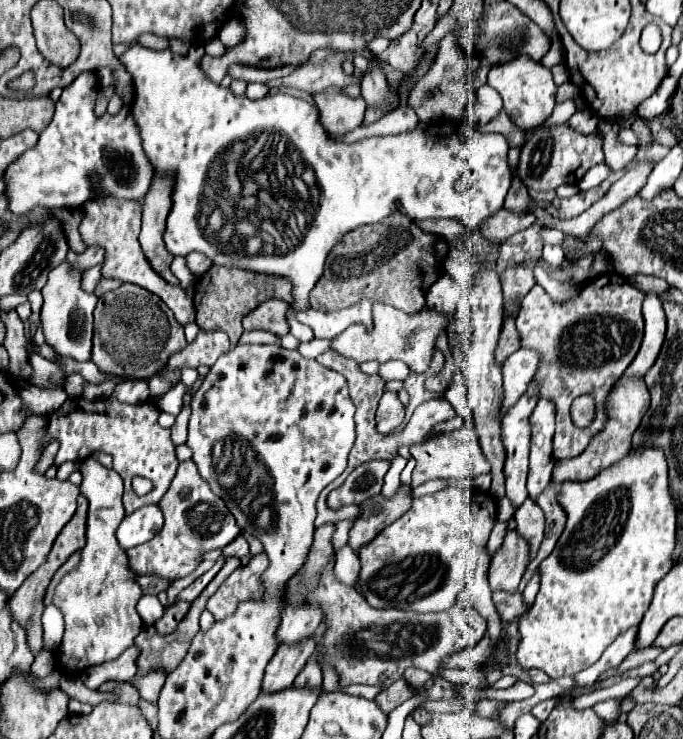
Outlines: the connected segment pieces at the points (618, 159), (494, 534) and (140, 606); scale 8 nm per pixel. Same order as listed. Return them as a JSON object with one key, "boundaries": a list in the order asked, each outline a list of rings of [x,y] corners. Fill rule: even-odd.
{"boundaries":[[[[603,119],[599,123],[599,131],[601,131],[601,139],[603,139],[605,163],[613,171],[619,171],[619,169],[625,169],[625,165],[629,161],[635,159],[637,147],[631,147],[631,145],[625,145],[623,141],[619,141],[619,137],[617,137],[617,133],[613,129],[619,129],[617,123],[611,123],[607,119]],[[603,129],[605,129],[605,133],[603,133]]],[[[495,523],[495,527],[493,527],[493,531],[491,531],[491,537],[489,537],[489,541],[487,541],[487,549],[489,549],[489,555],[493,555],[499,547],[501,547],[501,543],[503,543],[503,537],[505,537],[505,533],[507,533],[507,529],[509,529],[509,523]]],[[[143,595],[137,603],[137,611],[139,611],[145,625],[153,625],[163,615],[165,609],[155,595]]]]}

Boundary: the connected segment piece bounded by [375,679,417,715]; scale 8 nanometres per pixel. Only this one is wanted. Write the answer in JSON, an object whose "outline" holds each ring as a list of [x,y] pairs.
{"outline":[[[397,681],[391,687],[387,687],[385,691],[381,691],[375,699],[375,703],[381,707],[381,711],[385,711],[385,715],[389,715],[395,707],[399,707],[401,703],[405,703],[407,699],[411,699],[417,691],[407,683],[407,681]]]}

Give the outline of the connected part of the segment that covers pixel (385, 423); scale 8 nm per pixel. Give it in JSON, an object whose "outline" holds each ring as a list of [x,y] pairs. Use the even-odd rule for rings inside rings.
{"outline":[[[385,393],[377,407],[377,431],[391,433],[395,427],[401,425],[405,415],[405,407],[399,403],[395,393]]]}

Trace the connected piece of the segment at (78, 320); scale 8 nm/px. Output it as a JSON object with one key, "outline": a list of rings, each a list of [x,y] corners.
{"outline":[[[71,263],[57,265],[43,287],[43,309],[41,309],[41,325],[45,331],[45,341],[55,347],[57,353],[73,357],[77,361],[89,361],[91,357],[91,337],[93,337],[93,309],[97,305],[97,297],[81,287],[83,271],[71,267]]]}

